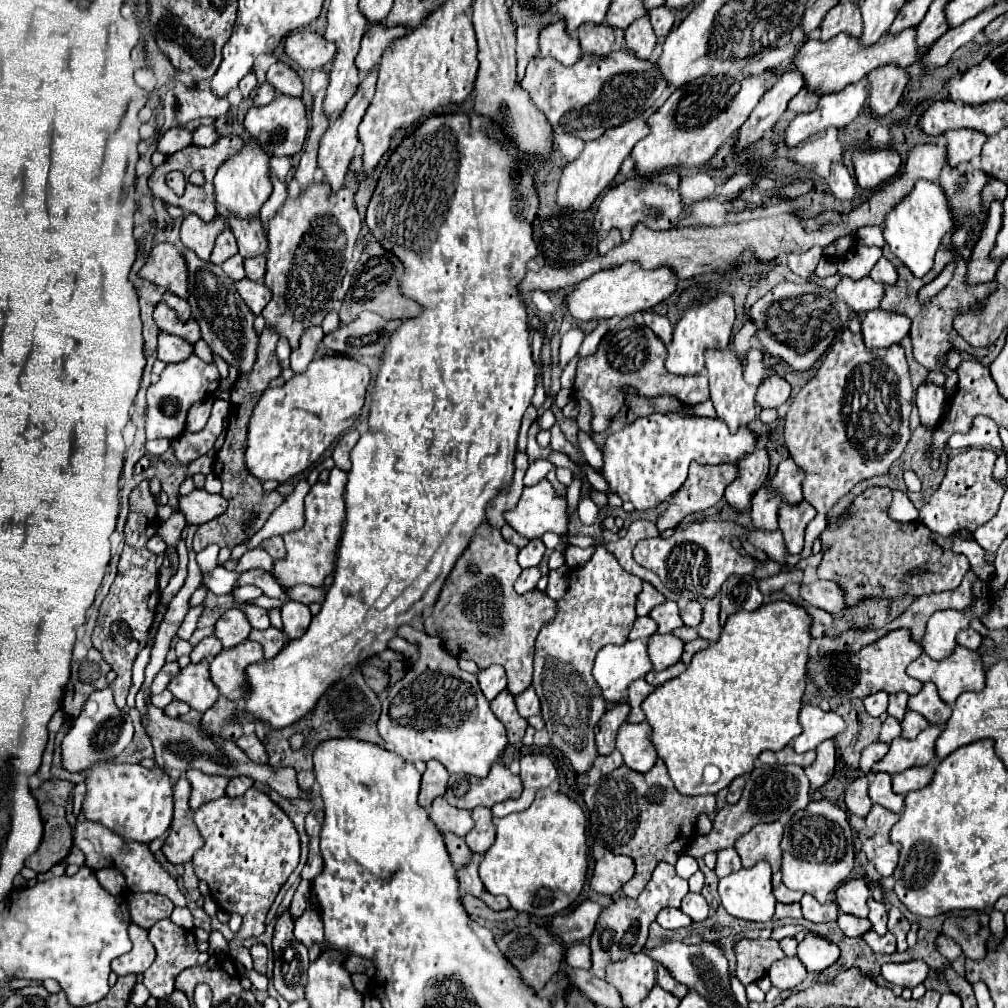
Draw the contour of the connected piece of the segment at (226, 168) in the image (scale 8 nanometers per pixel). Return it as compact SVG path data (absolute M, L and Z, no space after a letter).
M253 140L247 146L243 146L237 156L229 158L215 174L215 196L217 196L217 206L223 212L229 212L241 220L245 218L255 218L265 204L265 200L271 194L269 186L269 156L261 152L259 144Z

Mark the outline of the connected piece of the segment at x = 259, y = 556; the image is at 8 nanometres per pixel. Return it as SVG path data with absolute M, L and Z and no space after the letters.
M255 548L255 550L249 550L249 552L243 554L243 558L239 560L235 570L247 572L247 570L253 570L253 568L261 568L261 570L271 572L271 564L273 564L273 558L269 558L269 554L263 548Z

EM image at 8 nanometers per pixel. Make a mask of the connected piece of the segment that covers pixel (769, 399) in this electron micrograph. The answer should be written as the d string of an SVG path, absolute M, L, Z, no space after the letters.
M773 374L763 380L763 384L757 390L757 404L761 408L779 408L783 402L787 402L791 394L791 386L785 378Z

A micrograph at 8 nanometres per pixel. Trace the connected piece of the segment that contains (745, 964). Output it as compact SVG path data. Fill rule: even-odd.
M743 938L741 942L735 944L735 958L737 958L737 978L741 980L741 984L751 984L757 982L759 978L763 978L771 964L781 960L785 954L779 946L777 940L749 940Z

